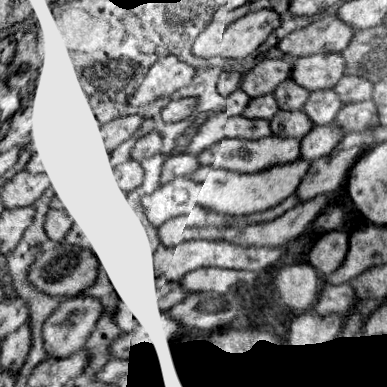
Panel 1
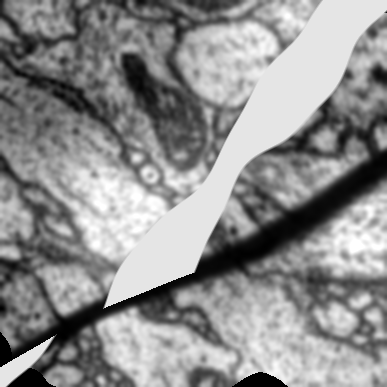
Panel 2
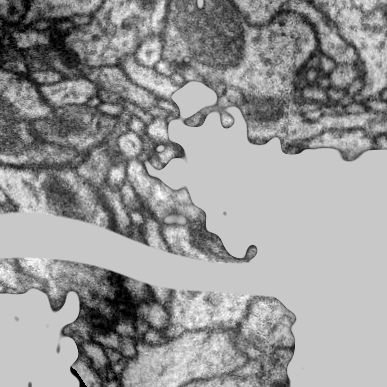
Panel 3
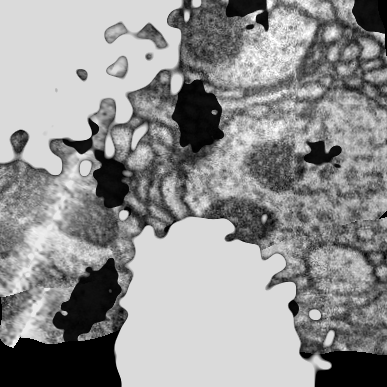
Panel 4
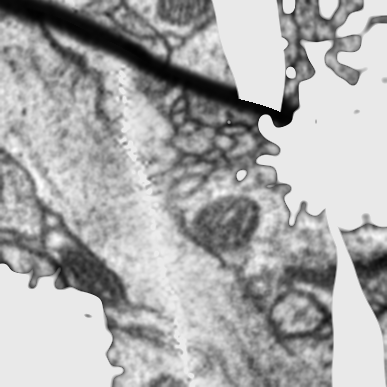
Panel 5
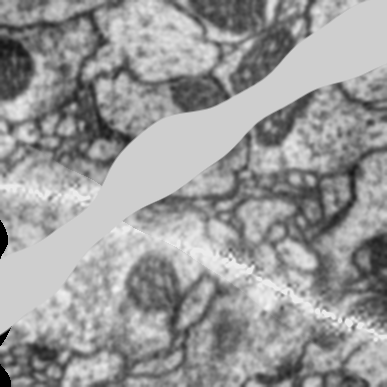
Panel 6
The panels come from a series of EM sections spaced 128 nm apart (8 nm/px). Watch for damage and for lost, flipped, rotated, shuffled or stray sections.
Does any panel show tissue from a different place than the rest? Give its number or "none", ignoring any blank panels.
1

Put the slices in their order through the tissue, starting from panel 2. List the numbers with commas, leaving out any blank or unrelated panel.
2, 5, 6, 4, 3

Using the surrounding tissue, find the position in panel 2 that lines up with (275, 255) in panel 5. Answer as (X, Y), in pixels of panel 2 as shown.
(296, 267)

